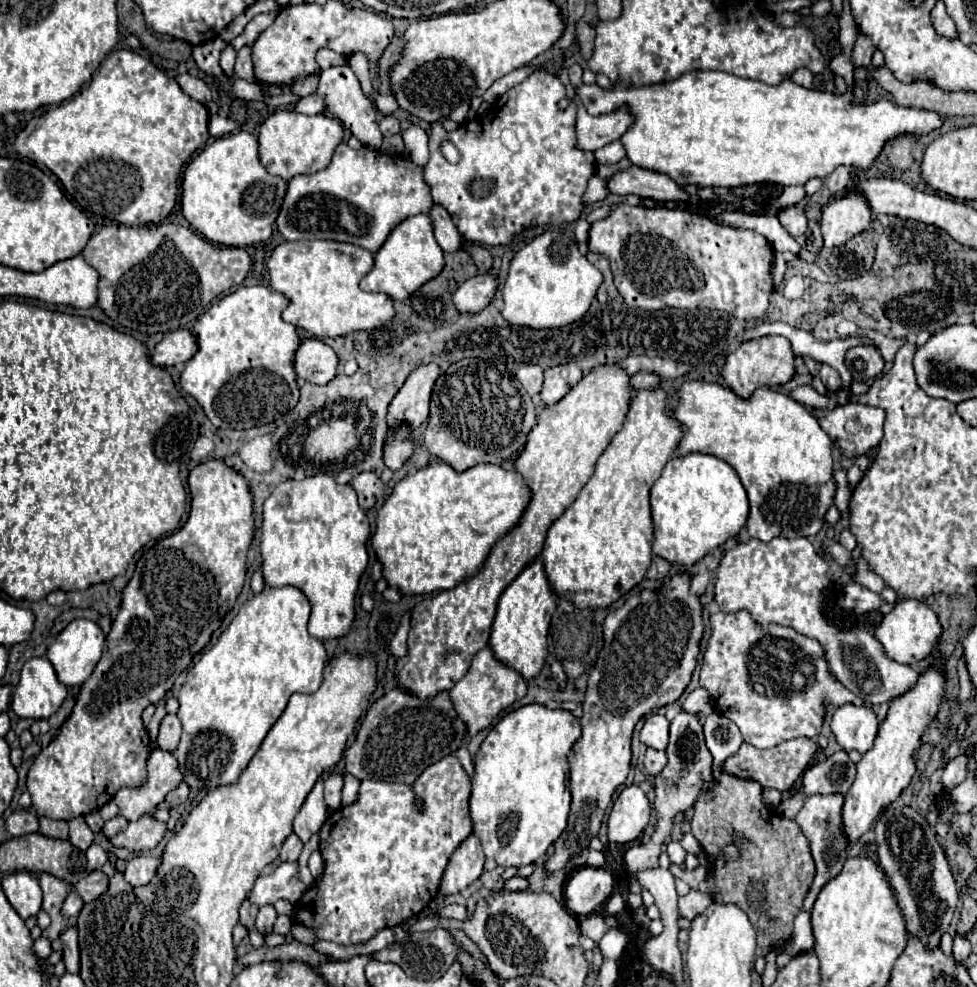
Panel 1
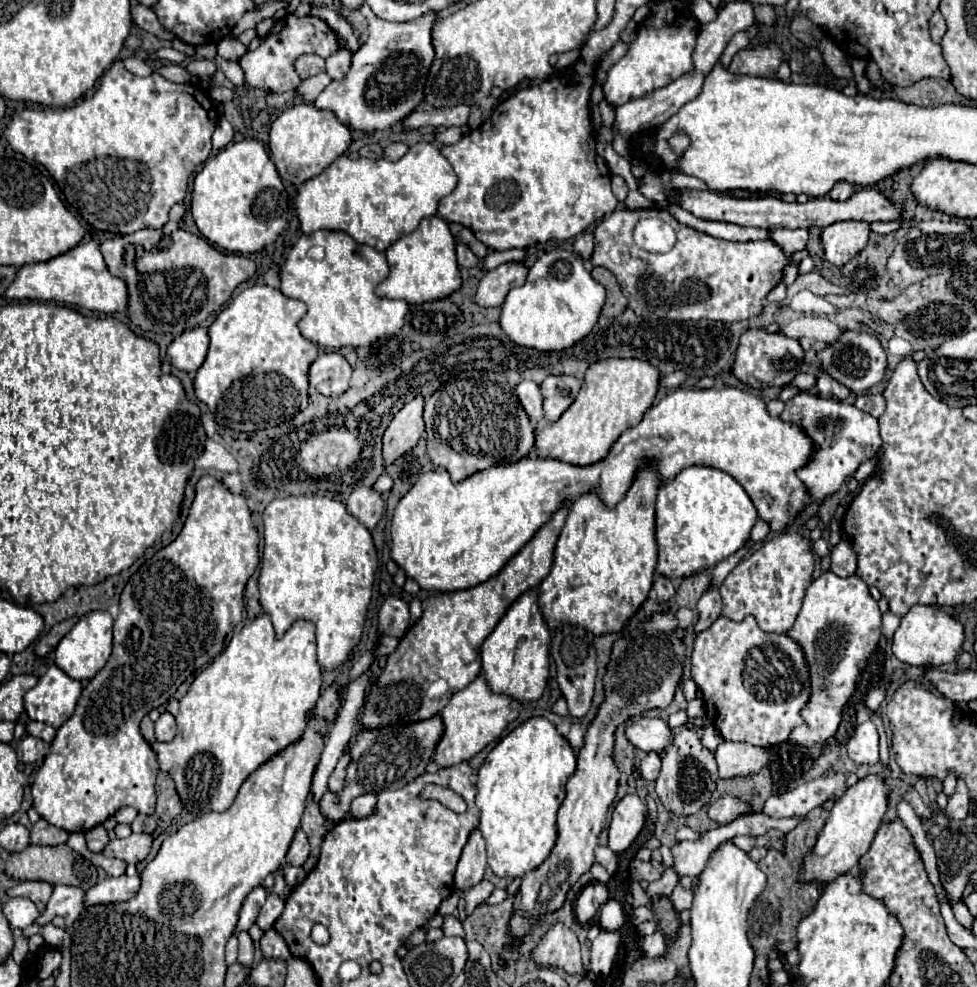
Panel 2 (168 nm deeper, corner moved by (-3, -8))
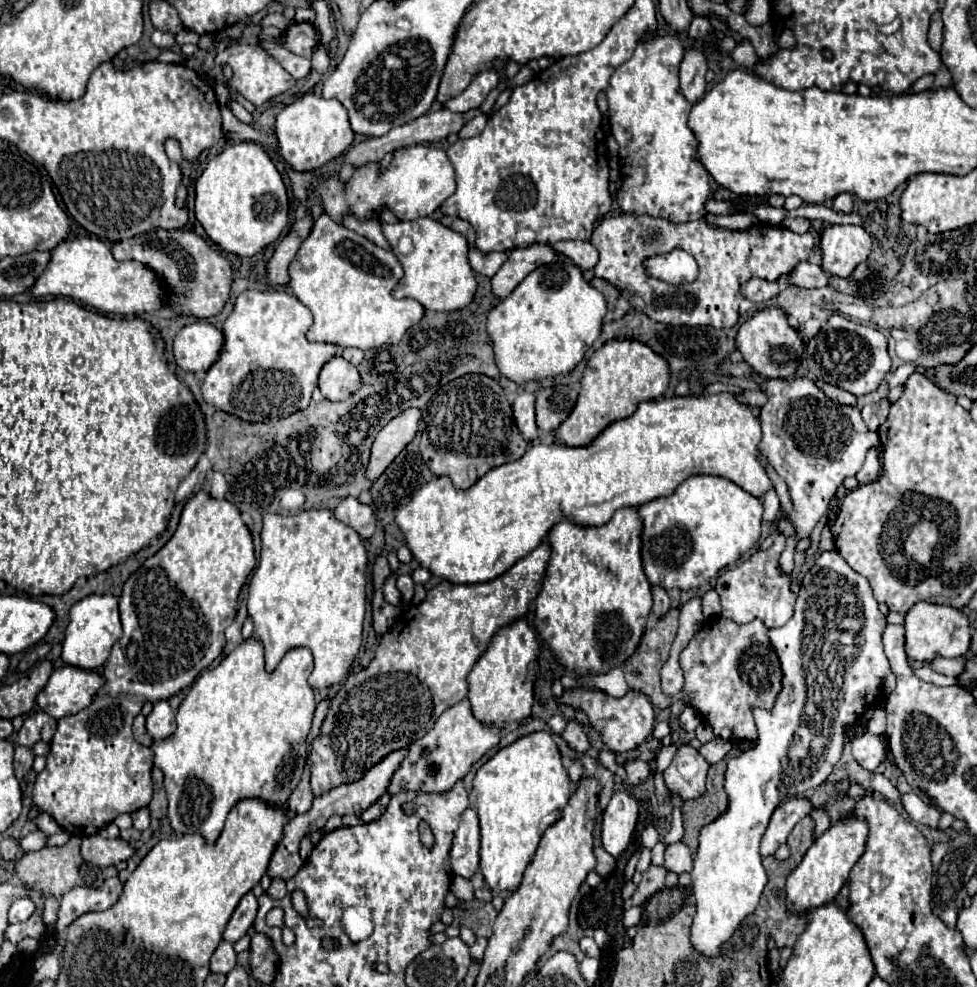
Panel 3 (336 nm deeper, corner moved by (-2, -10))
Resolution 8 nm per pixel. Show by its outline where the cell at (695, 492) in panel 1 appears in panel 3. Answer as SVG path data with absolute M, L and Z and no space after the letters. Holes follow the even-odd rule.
M691 476L675 490L673 496L643 504L637 510L637 514L643 522L641 560L647 580L665 590L671 588L691 590L691 588L703 588L723 568L735 564L747 550L751 550L757 544L763 526L763 500L745 492L727 478Z

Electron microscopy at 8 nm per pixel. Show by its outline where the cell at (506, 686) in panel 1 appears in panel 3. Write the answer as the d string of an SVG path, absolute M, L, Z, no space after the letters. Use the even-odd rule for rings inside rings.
M463 700L445 710L445 714L441 714L441 718L435 722L433 730L429 730L429 734L425 734L409 746L407 756L403 758L401 766L395 770L387 786L387 794L393 798L403 790L439 794L449 792L455 786L455 782L461 780L469 772L469 768L495 744L499 744L499 730L477 722L471 714L469 702Z

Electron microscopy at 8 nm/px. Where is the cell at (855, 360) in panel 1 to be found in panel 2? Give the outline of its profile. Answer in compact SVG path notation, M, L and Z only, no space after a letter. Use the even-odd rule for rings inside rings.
M850 330L844 332L840 340L830 344L824 352L818 352L818 358L824 366L824 372L830 374L834 380L842 382L854 394L870 390L874 384L878 384L884 378L886 372L886 354L882 350L880 340L864 332L850 332Z

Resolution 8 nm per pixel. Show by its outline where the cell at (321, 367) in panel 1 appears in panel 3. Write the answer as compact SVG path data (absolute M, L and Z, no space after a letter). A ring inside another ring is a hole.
M341 356L329 360L319 374L319 390L331 402L347 400L359 390L359 386L361 386L361 376L357 368Z

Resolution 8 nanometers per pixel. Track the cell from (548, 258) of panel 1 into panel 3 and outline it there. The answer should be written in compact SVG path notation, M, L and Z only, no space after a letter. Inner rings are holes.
M557 260L533 270L487 314L485 326L499 372L517 384L571 374L599 338L605 312L603 294L569 260Z

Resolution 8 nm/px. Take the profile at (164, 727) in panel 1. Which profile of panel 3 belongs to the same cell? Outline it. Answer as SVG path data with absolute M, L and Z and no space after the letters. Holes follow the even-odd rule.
M167 700L153 702L153 712L145 718L145 728L153 740L161 740L161 738L167 738L169 734L173 734L175 712L171 710Z

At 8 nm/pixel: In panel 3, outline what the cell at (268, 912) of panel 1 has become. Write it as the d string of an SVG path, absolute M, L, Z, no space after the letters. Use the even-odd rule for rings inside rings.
M273 878L271 880L271 886L267 890L267 894L271 898L283 898L287 894L287 888L285 888L285 880L283 878Z

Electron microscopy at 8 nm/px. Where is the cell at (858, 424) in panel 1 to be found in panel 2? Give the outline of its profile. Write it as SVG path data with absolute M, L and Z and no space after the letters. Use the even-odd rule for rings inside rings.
M800 394L786 402L786 408L780 414L780 418L802 424L806 428L806 434L816 444L816 452L810 464L798 470L798 478L806 484L814 502L822 502L826 496L834 494L840 488L840 484L848 476L852 476L860 464L872 460L882 446L878 420L848 402L838 402L832 398L822 398L812 394Z

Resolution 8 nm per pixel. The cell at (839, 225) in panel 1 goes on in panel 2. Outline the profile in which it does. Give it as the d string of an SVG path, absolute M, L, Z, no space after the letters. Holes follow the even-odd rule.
M860 220L834 222L822 230L822 248L826 260L842 266L852 260L868 242L870 224Z

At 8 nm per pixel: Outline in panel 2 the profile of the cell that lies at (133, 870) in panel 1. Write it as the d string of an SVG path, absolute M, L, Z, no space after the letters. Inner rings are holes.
M140 874L136 876L118 876L118 878L106 878L86 890L86 904L110 904L110 902L126 902L140 890Z

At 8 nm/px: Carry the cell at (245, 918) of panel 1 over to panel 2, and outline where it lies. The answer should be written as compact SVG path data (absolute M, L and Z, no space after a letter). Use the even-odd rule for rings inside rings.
M246 930L238 932L238 940L240 940L240 954L238 954L238 962L252 966L252 958L254 958L254 944L252 938Z

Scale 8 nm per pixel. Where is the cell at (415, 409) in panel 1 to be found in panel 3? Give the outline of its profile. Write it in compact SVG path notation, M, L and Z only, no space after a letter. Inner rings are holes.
M407 408L377 434L365 470L367 480L375 482L385 472L385 468L395 460L395 456L413 440L413 436L417 434L419 418L421 412L417 408Z

